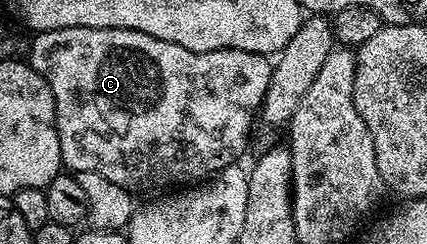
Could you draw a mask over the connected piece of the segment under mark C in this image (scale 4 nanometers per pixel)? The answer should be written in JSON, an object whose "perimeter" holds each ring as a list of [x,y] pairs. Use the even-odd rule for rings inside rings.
{"perimeter":[[[61,28],[51,32],[39,32],[33,38],[35,40],[30,44],[28,63],[46,79],[52,90],[54,125],[58,127],[63,165],[74,174],[80,172],[104,174],[104,178],[108,178],[108,182],[116,182],[116,186],[124,186],[132,194],[150,192],[153,188],[170,190],[175,186],[190,186],[235,163],[239,159],[237,156],[245,150],[246,143],[250,140],[250,127],[253,126],[254,120],[256,124],[256,113],[261,109],[262,100],[266,97],[270,81],[271,61],[260,52],[236,50],[235,48],[193,52],[184,50],[184,46],[176,46],[172,42],[152,38],[152,34],[144,34],[127,28]]]}

